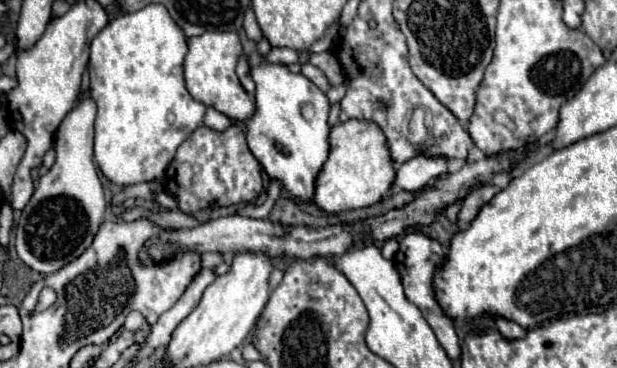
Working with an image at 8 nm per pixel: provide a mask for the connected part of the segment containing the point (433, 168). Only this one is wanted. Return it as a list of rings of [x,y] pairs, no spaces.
[[[416,155],[396,169],[394,185],[402,187],[406,191],[418,191],[446,173],[448,173],[448,159],[446,157],[442,157],[442,155],[438,155],[438,157]]]

